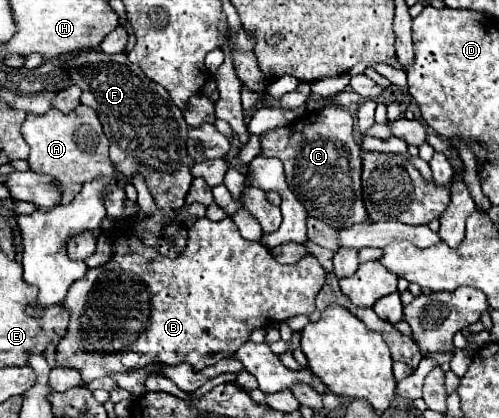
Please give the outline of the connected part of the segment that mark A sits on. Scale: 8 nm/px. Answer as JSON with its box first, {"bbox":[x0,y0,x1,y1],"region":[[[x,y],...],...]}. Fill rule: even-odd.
{"bbox":[22,104,116,204],"region":[[[80,104],[74,112],[62,114],[60,110],[50,110],[44,116],[28,114],[22,124],[22,136],[30,146],[28,164],[34,172],[50,174],[62,182],[62,204],[72,200],[86,182],[116,174],[114,164],[108,158],[108,138],[102,132],[102,124],[90,106]]]}

